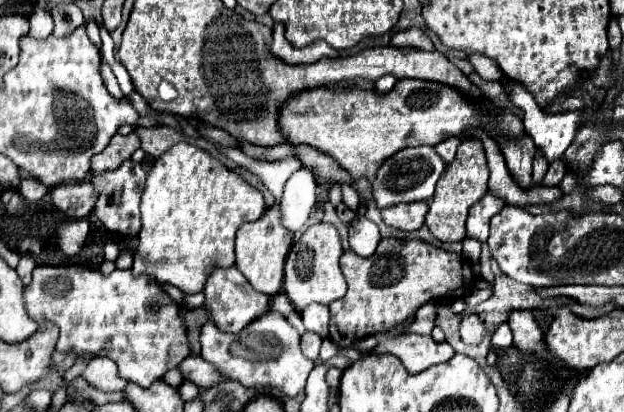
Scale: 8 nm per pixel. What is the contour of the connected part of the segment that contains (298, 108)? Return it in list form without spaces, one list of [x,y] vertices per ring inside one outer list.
[[[397,80],[393,90],[387,94],[381,94],[377,98],[375,90],[331,90],[331,88],[315,88],[309,92],[301,92],[285,106],[281,108],[281,132],[291,144],[307,144],[313,146],[337,160],[341,168],[345,168],[355,180],[357,178],[367,178],[373,182],[373,174],[377,172],[377,166],[391,154],[395,154],[401,148],[407,146],[435,146],[451,136],[457,138],[467,138],[469,128],[479,128],[483,130],[489,138],[493,138],[497,144],[501,142],[511,142],[511,140],[521,140],[525,138],[525,126],[523,118],[513,114],[511,110],[491,102],[491,108],[485,106],[485,102],[479,102],[475,98],[469,98],[467,94],[459,92],[453,86],[439,84],[439,82],[421,82],[421,80]]]

